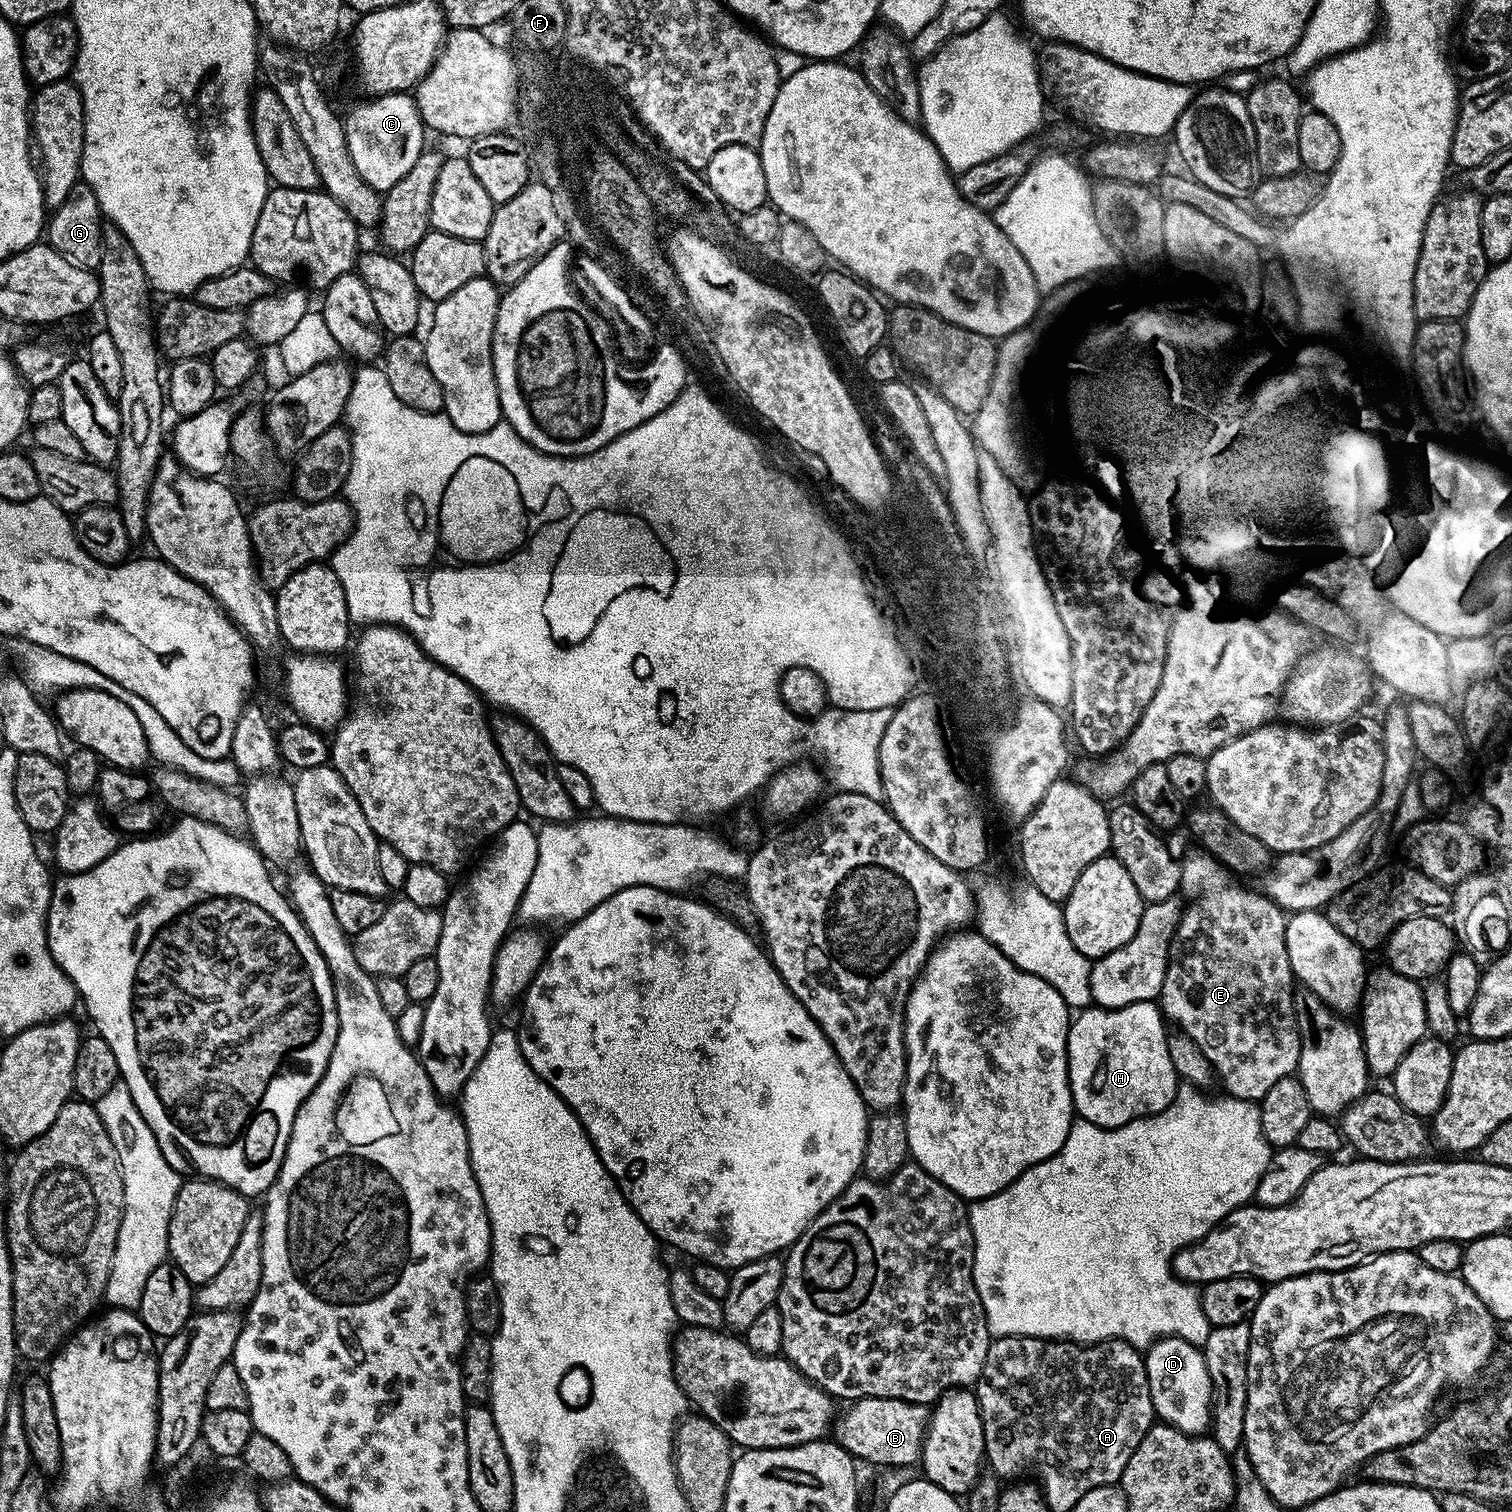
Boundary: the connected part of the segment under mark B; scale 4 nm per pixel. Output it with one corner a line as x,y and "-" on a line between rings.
867,1396
851,1401
845,1408
848,1409
845,1412
843,1409
842,1415
835,1421
834,1440
857,1461
885,1464
883,1467
888,1470
908,1468
919,1461
924,1448
924,1434
928,1431
929,1405

